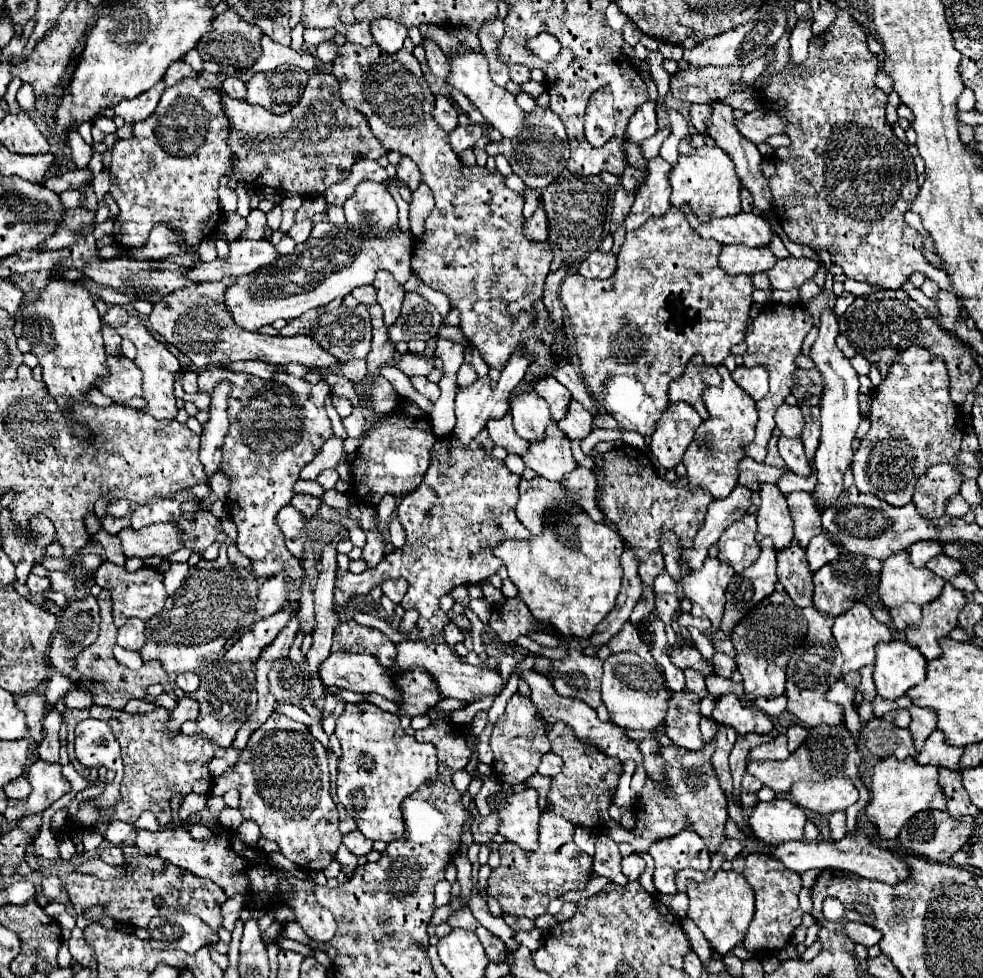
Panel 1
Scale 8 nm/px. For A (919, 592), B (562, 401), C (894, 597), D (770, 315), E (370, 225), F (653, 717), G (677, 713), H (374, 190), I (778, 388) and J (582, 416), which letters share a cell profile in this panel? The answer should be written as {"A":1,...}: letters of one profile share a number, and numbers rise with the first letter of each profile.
{"A":1,"B":2,"C":1,"D":3,"E":4,"F":5,"G":6,"H":4,"I":3,"J":7}

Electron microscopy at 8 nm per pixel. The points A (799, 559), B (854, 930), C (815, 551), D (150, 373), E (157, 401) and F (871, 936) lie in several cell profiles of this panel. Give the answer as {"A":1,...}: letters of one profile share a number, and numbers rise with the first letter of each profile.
{"A":1,"B":2,"C":3,"D":4,"E":4,"F":2}

